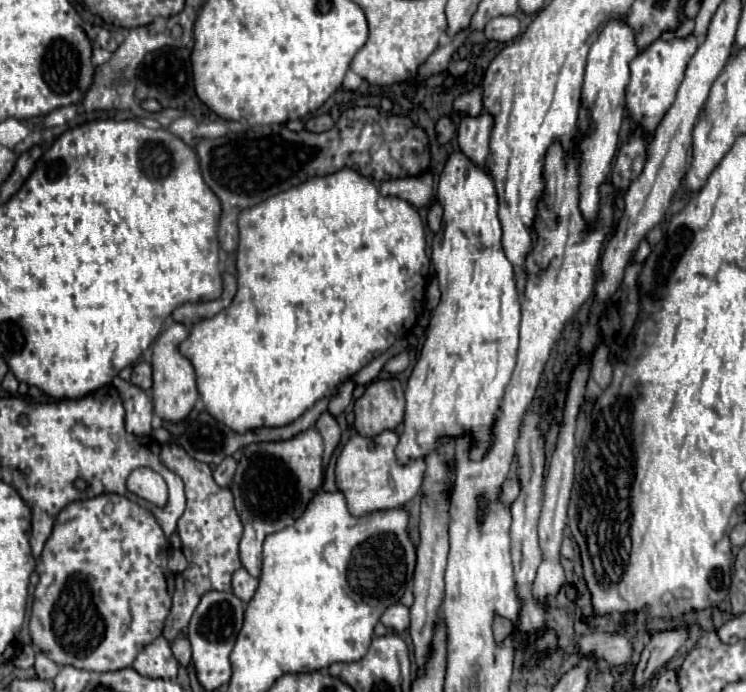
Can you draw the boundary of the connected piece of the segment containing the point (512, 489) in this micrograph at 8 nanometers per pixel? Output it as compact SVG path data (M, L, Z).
M507 478L505 484L503 484L503 500L505 500L505 504L513 504L519 492L521 492L519 480L517 478Z

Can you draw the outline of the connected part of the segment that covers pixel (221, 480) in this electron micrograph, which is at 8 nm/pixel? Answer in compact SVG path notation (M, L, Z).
M231 456L225 458L225 462L221 462L221 464L215 468L215 472L213 472L215 482L217 482L219 486L229 486L229 484L233 482L235 470L237 470L237 460L231 458Z

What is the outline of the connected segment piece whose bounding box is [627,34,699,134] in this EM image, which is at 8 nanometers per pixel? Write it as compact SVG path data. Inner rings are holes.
M689 34L687 38L683 38L679 42L675 42L675 38L673 40L659 38L655 42L651 42L647 48L643 48L641 54L631 62L631 82L627 86L627 108L629 108L633 122L645 126L645 130L649 134L655 132L657 124L661 122L661 118L673 104L677 88L683 80L685 66L691 60L691 56L695 54L697 46L699 46L699 42L693 34Z

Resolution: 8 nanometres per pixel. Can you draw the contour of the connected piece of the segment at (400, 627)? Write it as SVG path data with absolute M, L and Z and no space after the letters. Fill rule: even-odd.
M403 604L389 606L389 608L383 612L381 622L383 622L387 628L393 628L395 632L403 632L403 630L409 628L409 608L403 606Z

